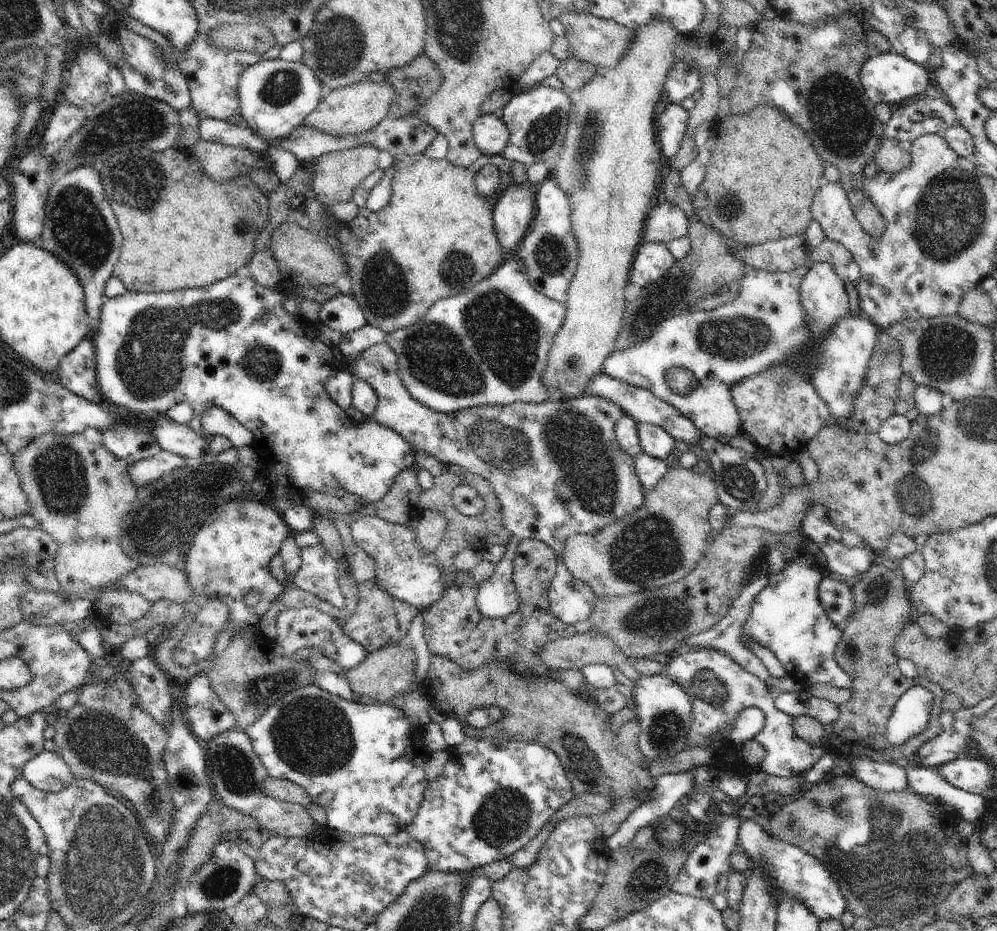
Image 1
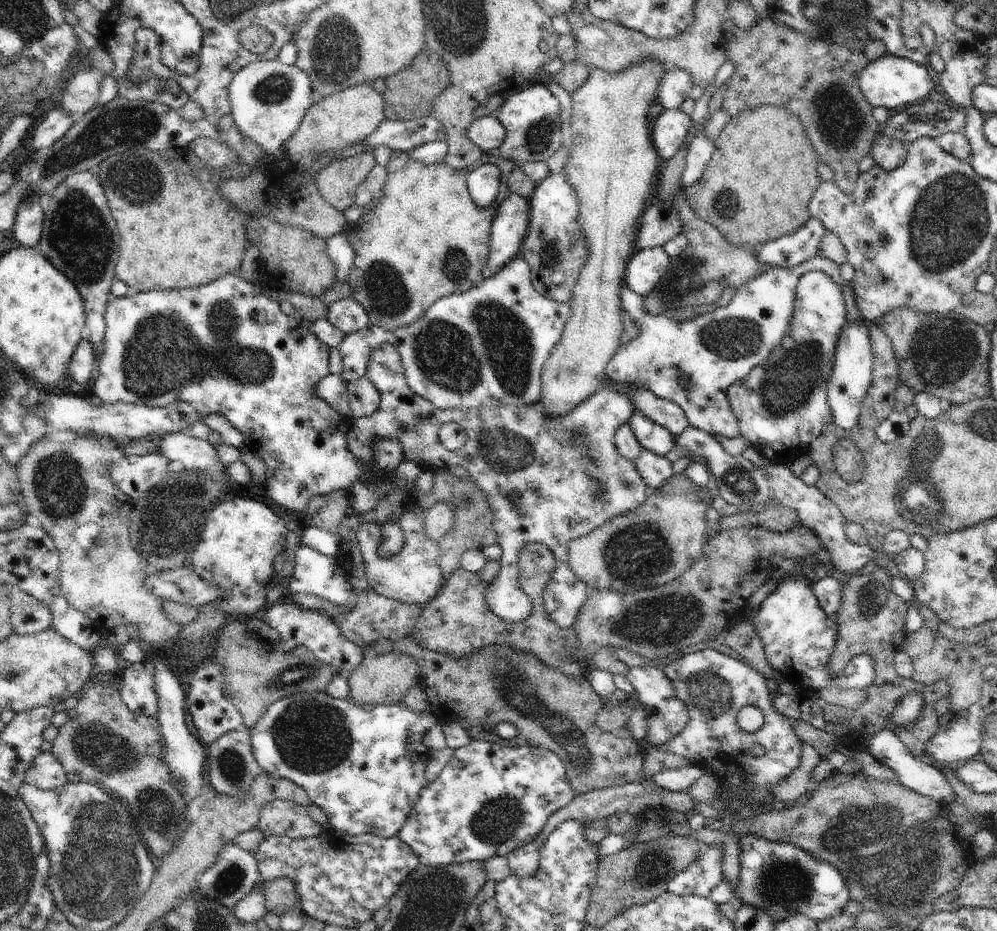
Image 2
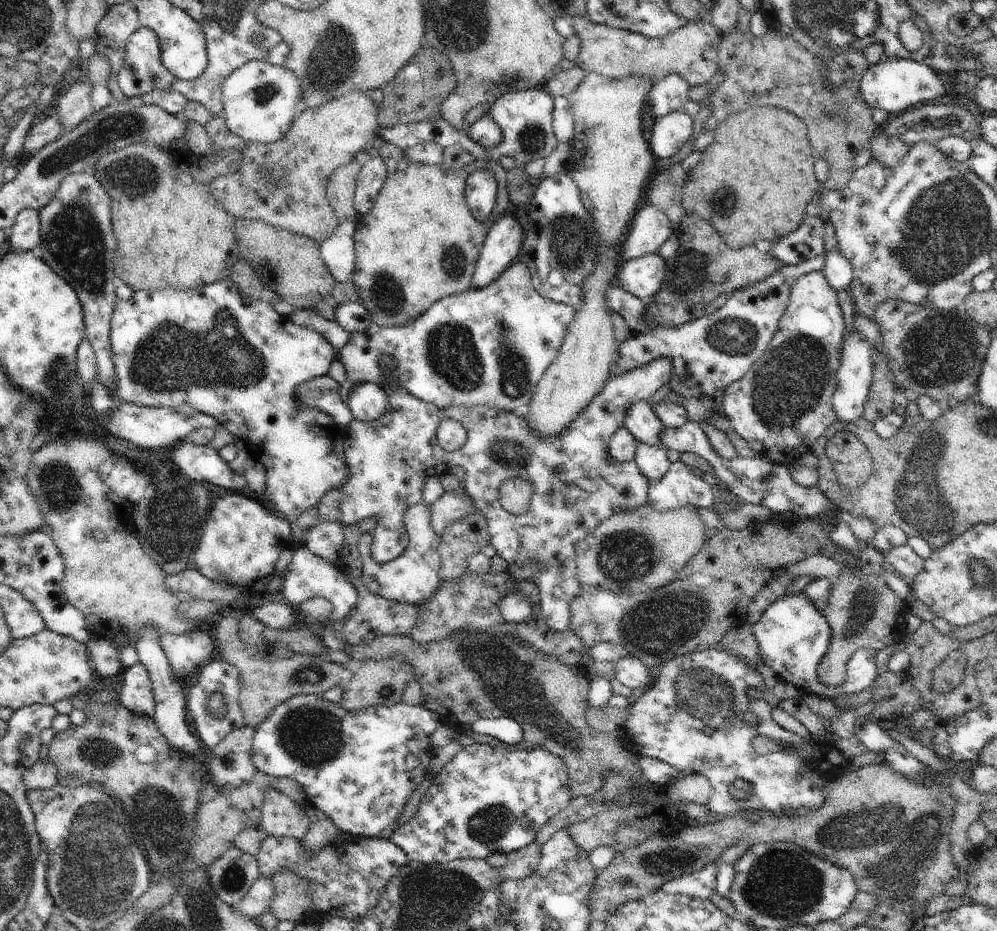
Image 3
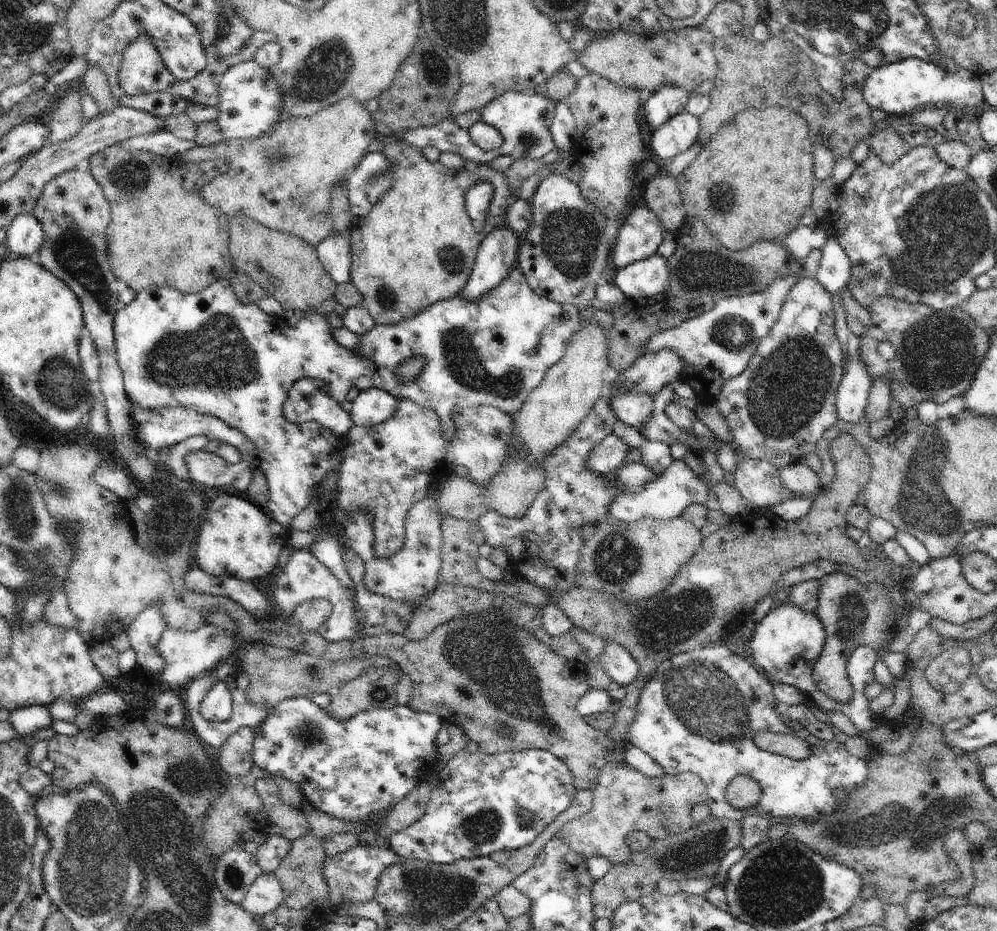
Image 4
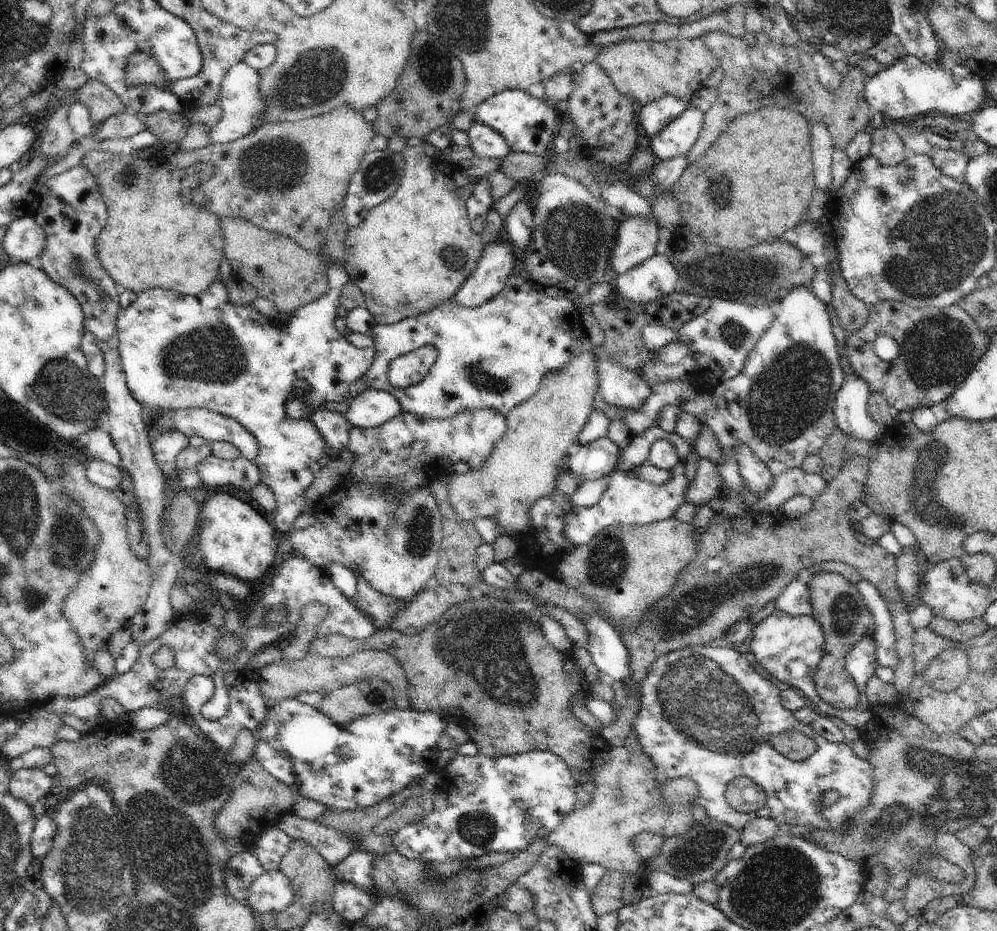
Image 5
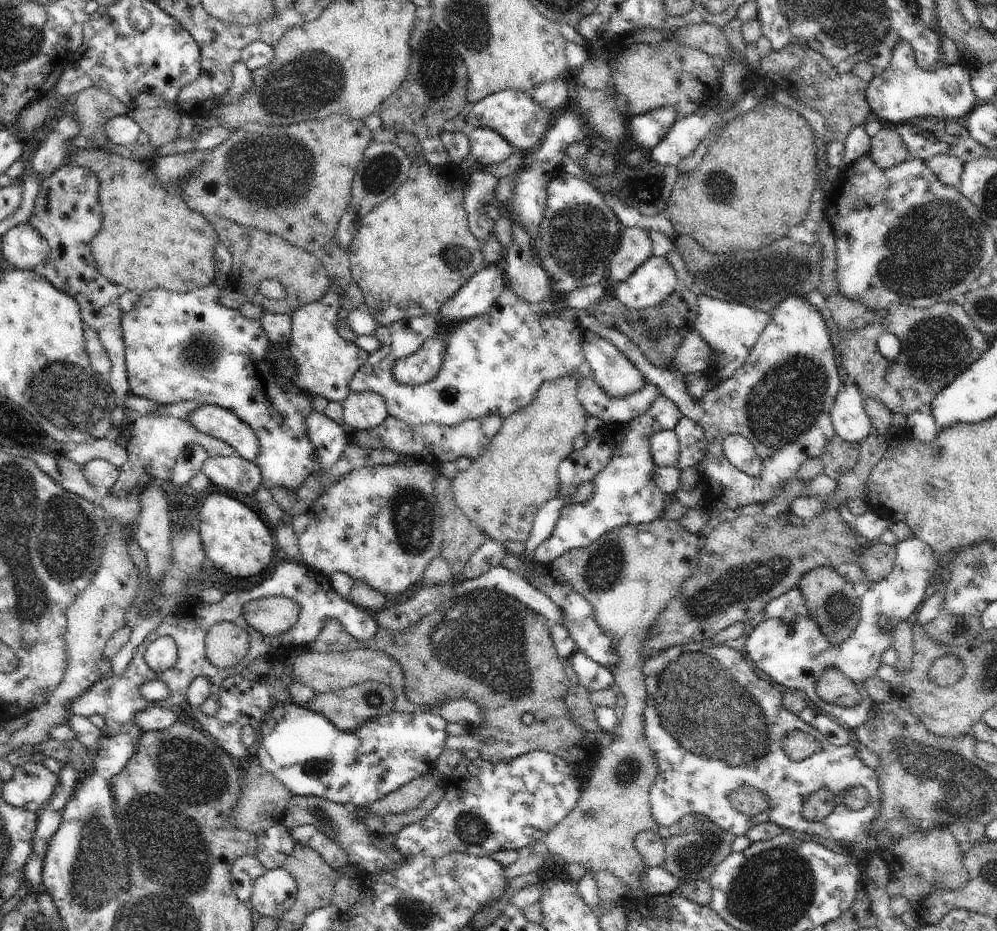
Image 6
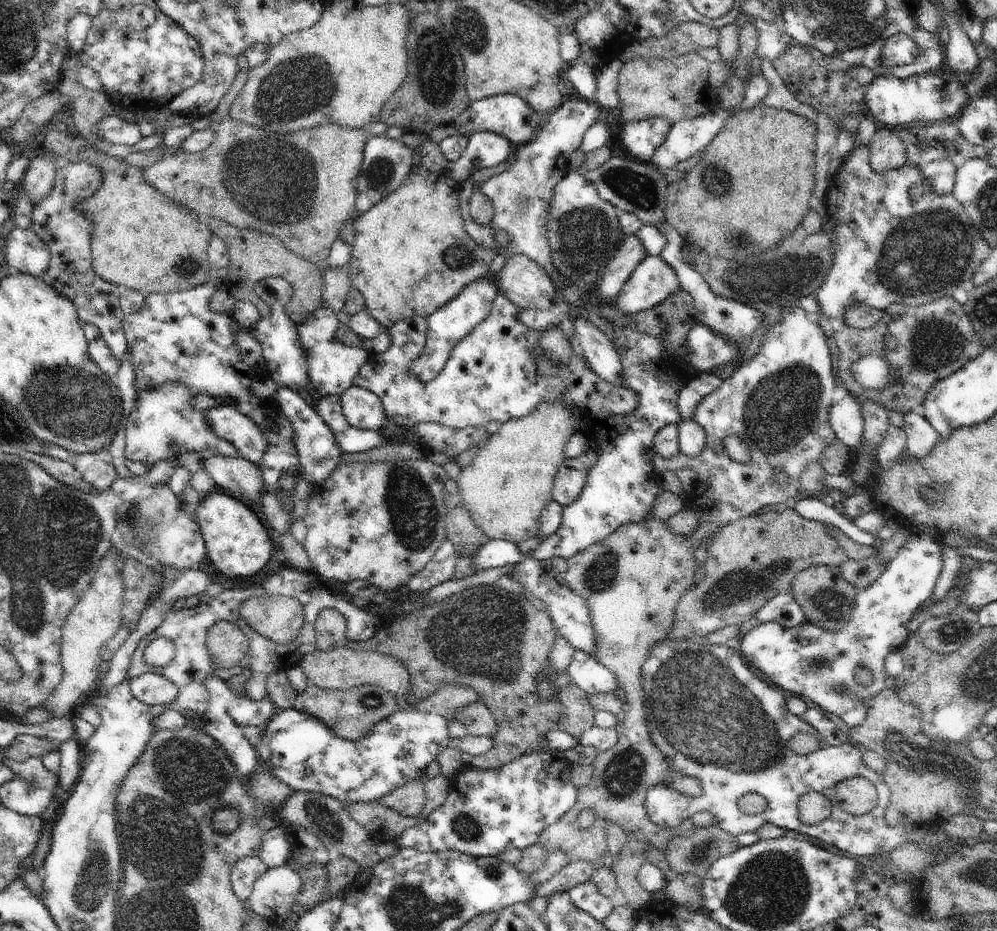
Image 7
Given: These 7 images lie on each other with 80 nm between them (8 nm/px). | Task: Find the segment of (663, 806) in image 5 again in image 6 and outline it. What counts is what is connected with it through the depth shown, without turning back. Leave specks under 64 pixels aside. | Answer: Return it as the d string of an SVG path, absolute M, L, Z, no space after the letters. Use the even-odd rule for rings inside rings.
M658 519L650 524L642 524L642 525L624 525L620 528L611 530L606 534L603 534L602 537L598 538L597 541L594 541L592 544L585 546L584 548L573 548L564 554L561 554L559 557L556 557L552 562L550 562L551 566L556 569L558 572L562 573L563 581L568 583L573 589L575 593L578 593L580 596L586 598L586 600L593 605L595 608L594 614L596 615L596 620L605 630L605 633L613 638L613 643L615 644L615 649L619 652L619 664L615 667L615 671L612 673L610 680L612 680L615 684L620 687L622 694L624 694L624 700L626 700L626 706L622 710L620 710L620 721L617 727L617 738L606 748L602 748L600 750L599 759L595 762L595 766L588 778L588 782L586 788L582 790L582 794L579 796L579 801L577 805L574 807L574 810L570 812L570 814L566 815L566 818L563 818L552 830L549 830L545 836L540 840L540 842L544 843L549 852L552 855L558 855L564 858L567 863L580 864L584 866L586 869L592 869L593 871L612 871L615 876L618 878L618 881L624 882L624 886L629 890L629 902L640 902L647 898L646 894L640 890L641 886L641 873L640 869L643 866L641 863L641 859L639 856L639 852L636 850L636 847L633 845L634 839L640 834L642 831L650 830L658 833L663 839L669 839L674 835L685 835L687 832L692 830L699 823L693 814L685 814L680 820L677 820L673 825L668 826L660 826L658 821L653 817L651 813L651 804L649 795L651 792L651 786L654 784L655 778L658 774L658 763L657 758L654 756L652 750L650 750L649 745L646 744L645 734L643 731L643 710L646 706L646 687L645 687L645 674L643 673L643 666L646 661L641 657L641 650L643 647L641 644L646 637L649 637L649 632L653 629L653 622L657 621L659 614L662 610L667 608L667 604L673 600L673 596L682 588L683 582L690 576L690 573L699 563L699 549L701 546L699 545L699 541L702 540L701 534L690 533L682 524L678 523L676 519Z

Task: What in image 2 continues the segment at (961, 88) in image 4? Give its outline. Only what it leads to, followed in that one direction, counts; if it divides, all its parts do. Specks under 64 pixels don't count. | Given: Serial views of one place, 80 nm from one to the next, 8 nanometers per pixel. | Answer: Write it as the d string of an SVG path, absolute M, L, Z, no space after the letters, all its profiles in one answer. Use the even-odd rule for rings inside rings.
M886 53L882 58L869 62L860 73L859 85L864 98L873 106L884 107L893 113L921 102L934 88L934 80L928 74L926 66L916 64L913 60Z

